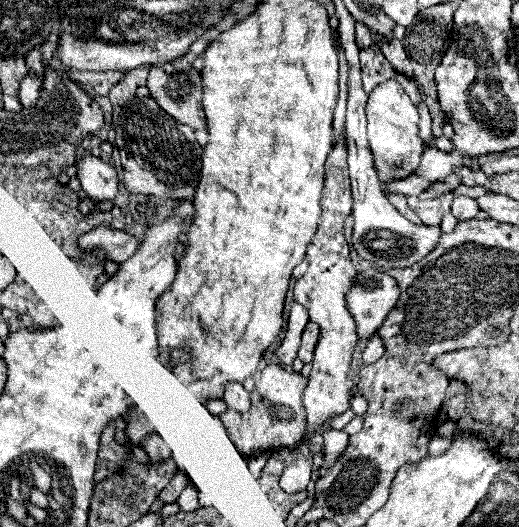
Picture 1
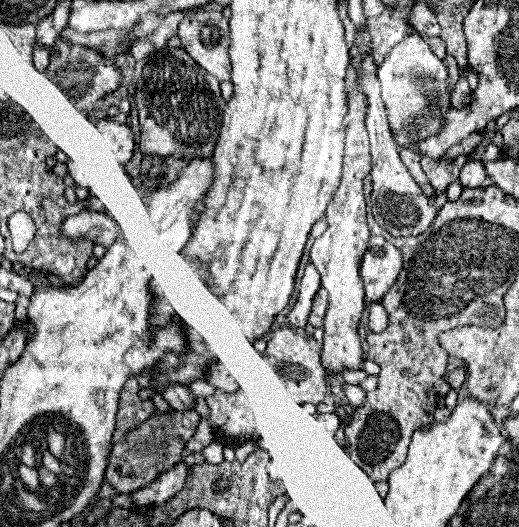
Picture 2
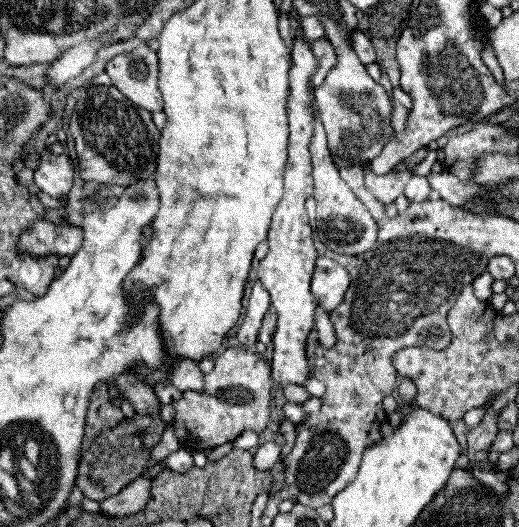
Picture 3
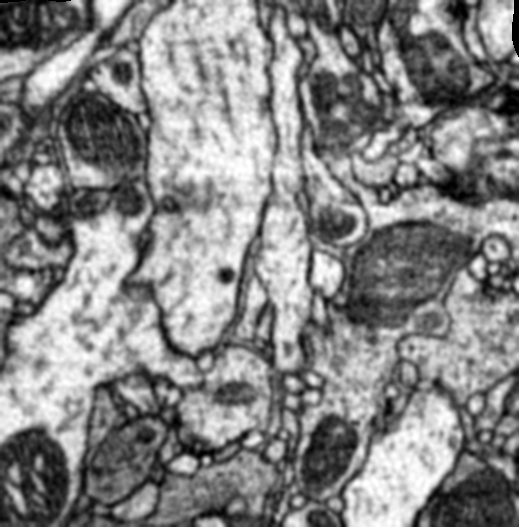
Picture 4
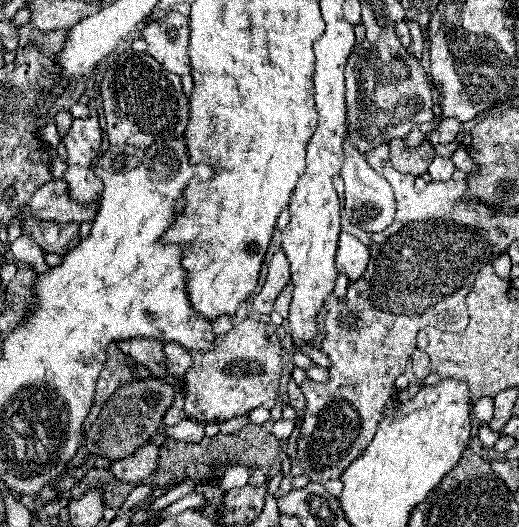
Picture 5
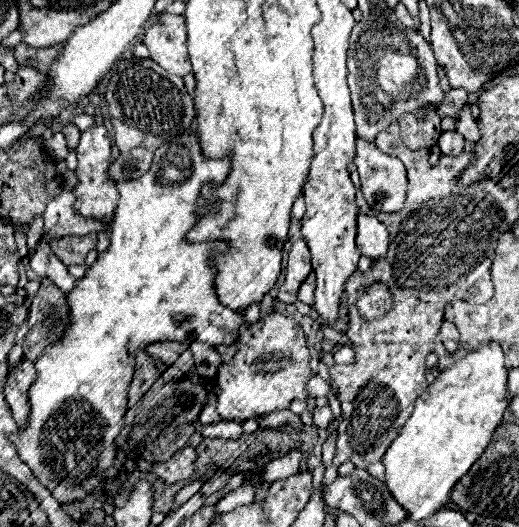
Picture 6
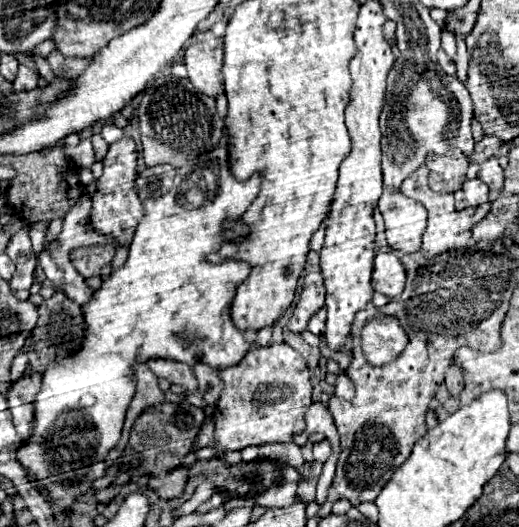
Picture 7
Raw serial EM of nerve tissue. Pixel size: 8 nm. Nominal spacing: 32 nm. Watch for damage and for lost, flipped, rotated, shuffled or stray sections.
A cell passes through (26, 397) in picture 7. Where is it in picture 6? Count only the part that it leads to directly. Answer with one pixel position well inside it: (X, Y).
(16, 390)

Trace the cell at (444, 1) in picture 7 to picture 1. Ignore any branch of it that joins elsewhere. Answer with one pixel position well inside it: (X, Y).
(402, 6)

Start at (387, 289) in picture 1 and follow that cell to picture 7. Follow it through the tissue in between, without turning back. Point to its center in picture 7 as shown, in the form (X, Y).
(389, 275)

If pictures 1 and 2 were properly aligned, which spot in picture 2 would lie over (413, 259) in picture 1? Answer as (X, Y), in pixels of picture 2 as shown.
(418, 230)

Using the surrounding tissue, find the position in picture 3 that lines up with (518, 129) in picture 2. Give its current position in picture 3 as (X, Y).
(459, 147)

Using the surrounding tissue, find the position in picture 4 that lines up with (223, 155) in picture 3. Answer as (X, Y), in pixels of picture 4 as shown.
(211, 155)

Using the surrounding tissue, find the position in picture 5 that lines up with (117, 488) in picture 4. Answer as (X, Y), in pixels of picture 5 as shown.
(120, 447)

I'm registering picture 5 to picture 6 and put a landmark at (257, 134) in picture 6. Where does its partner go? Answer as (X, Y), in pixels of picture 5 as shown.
(248, 141)

